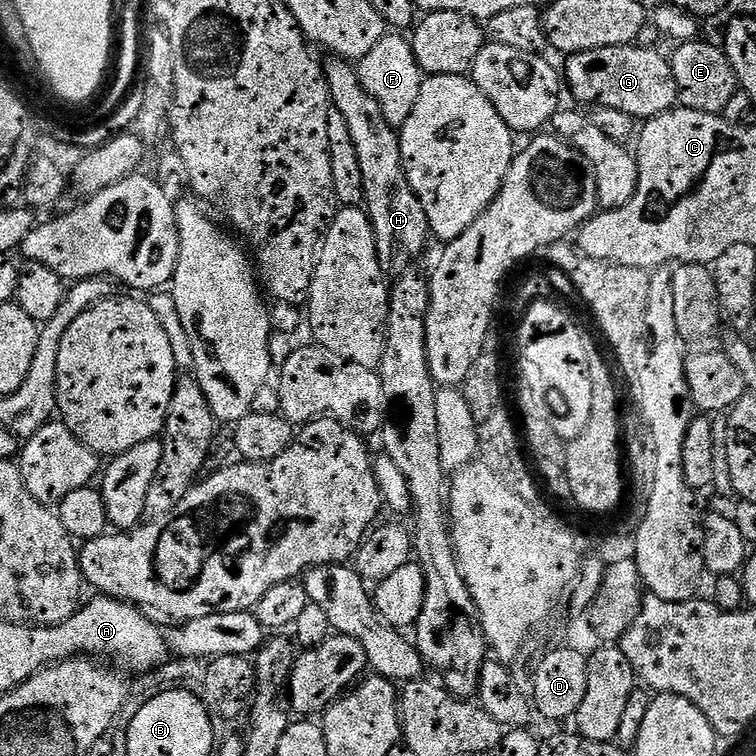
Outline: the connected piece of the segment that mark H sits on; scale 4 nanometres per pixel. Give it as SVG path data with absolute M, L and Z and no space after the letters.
M343 58L329 59L329 64L323 65L324 83L328 90L331 107L342 114L346 127L350 130L350 142L354 142L354 154L358 156L358 170L361 171L362 186L364 187L363 207L368 219L372 221L372 229L376 235L376 252L381 261L388 262L395 252L404 251L408 256L416 256L424 248L424 243L430 240L426 214L413 194L408 179L404 177L404 167L400 165L400 138L394 131L393 125L386 122L378 102L370 98L370 94L360 84L360 75L349 61Z

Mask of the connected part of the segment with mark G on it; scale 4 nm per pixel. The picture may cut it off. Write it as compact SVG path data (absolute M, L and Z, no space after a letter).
M635 43L614 44L571 53L565 59L568 61L564 64L564 80L568 83L573 98L581 100L584 104L592 104L591 106L618 110L626 118L632 118L632 116L647 118L656 116L659 112L667 112L678 100L669 57L667 55L663 56L660 52L655 52L652 48L636 47L640 46Z

